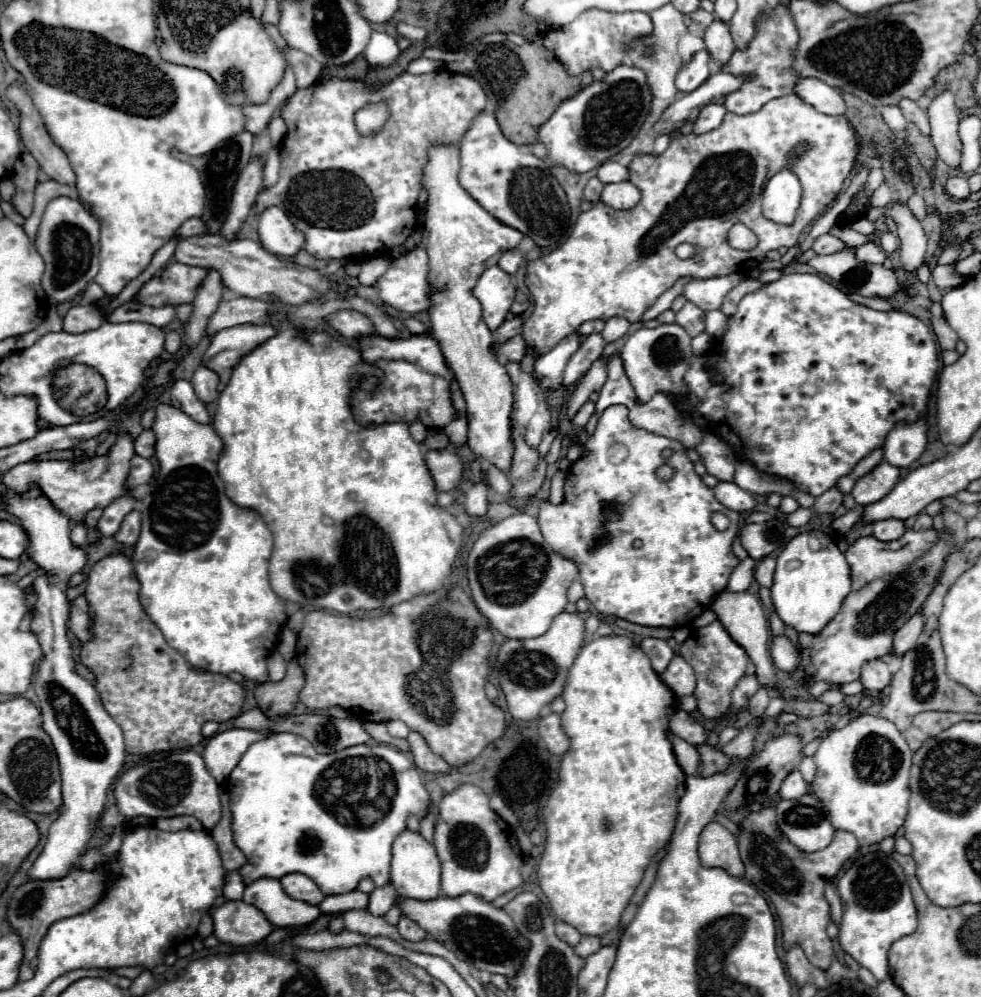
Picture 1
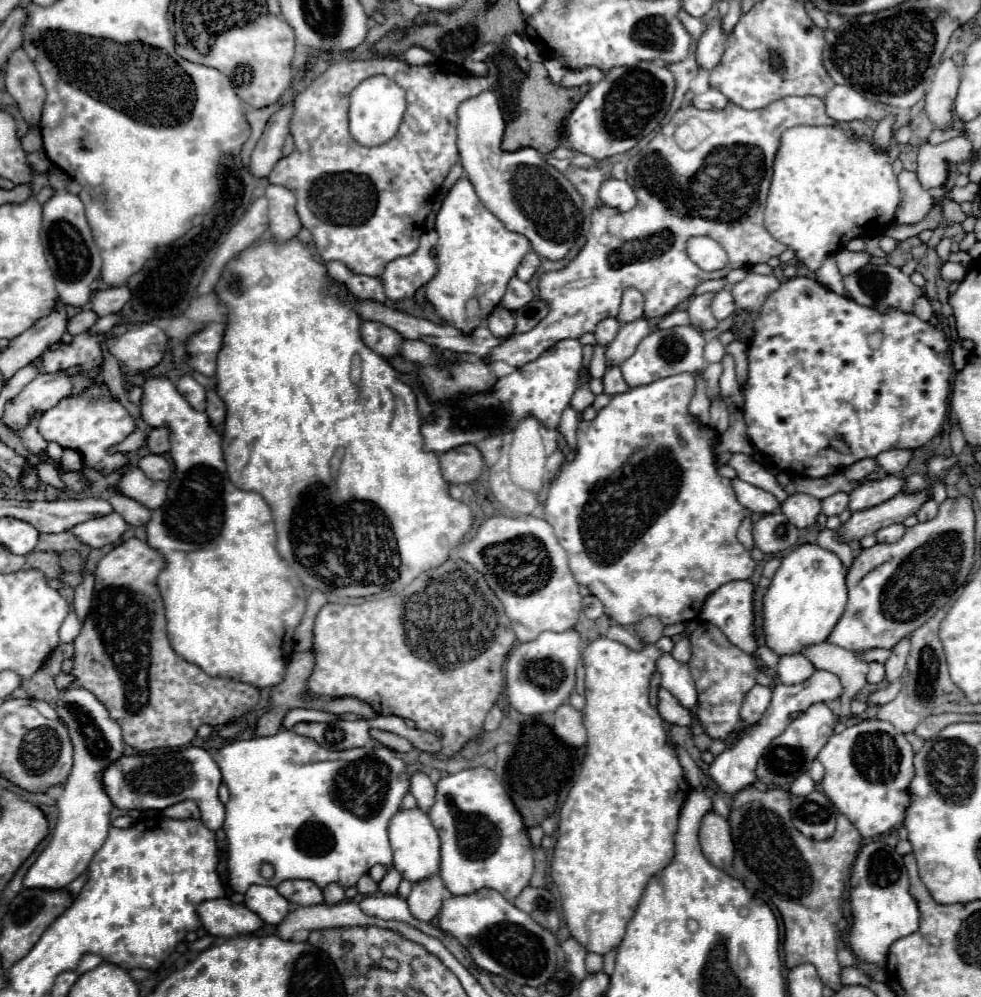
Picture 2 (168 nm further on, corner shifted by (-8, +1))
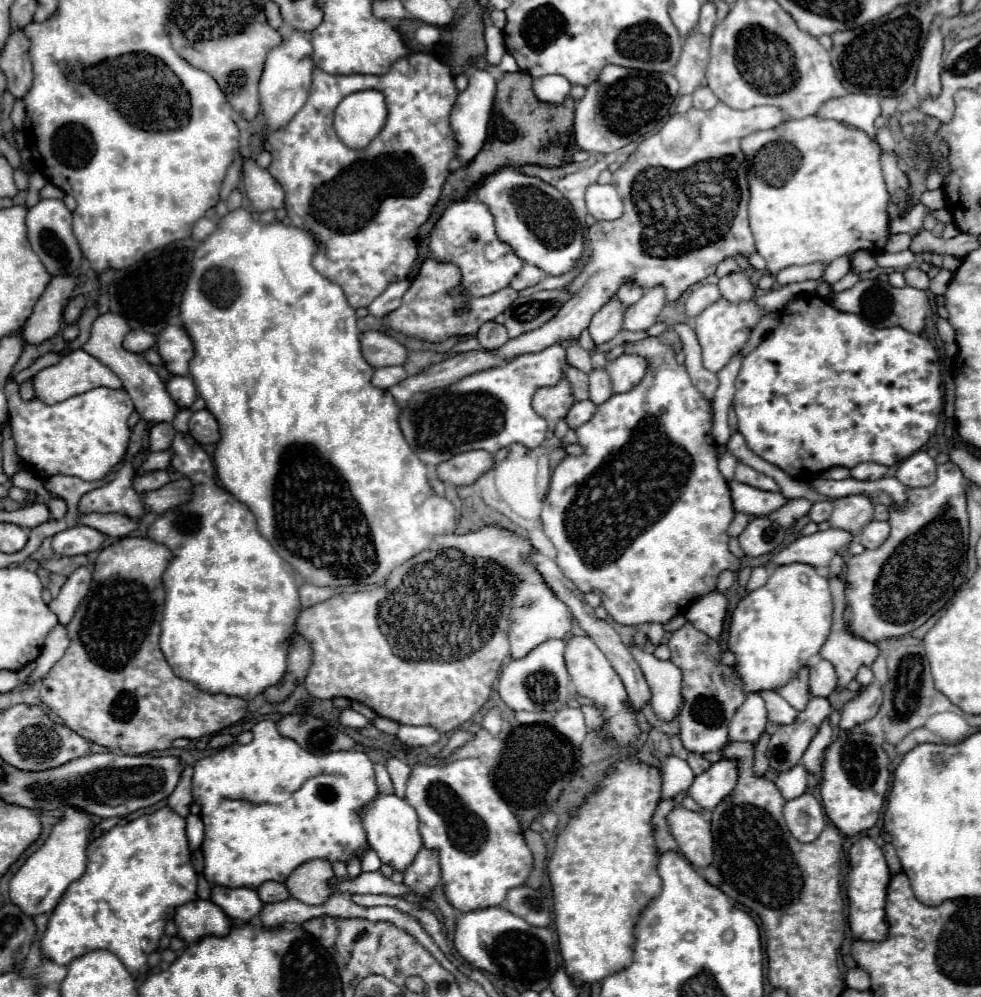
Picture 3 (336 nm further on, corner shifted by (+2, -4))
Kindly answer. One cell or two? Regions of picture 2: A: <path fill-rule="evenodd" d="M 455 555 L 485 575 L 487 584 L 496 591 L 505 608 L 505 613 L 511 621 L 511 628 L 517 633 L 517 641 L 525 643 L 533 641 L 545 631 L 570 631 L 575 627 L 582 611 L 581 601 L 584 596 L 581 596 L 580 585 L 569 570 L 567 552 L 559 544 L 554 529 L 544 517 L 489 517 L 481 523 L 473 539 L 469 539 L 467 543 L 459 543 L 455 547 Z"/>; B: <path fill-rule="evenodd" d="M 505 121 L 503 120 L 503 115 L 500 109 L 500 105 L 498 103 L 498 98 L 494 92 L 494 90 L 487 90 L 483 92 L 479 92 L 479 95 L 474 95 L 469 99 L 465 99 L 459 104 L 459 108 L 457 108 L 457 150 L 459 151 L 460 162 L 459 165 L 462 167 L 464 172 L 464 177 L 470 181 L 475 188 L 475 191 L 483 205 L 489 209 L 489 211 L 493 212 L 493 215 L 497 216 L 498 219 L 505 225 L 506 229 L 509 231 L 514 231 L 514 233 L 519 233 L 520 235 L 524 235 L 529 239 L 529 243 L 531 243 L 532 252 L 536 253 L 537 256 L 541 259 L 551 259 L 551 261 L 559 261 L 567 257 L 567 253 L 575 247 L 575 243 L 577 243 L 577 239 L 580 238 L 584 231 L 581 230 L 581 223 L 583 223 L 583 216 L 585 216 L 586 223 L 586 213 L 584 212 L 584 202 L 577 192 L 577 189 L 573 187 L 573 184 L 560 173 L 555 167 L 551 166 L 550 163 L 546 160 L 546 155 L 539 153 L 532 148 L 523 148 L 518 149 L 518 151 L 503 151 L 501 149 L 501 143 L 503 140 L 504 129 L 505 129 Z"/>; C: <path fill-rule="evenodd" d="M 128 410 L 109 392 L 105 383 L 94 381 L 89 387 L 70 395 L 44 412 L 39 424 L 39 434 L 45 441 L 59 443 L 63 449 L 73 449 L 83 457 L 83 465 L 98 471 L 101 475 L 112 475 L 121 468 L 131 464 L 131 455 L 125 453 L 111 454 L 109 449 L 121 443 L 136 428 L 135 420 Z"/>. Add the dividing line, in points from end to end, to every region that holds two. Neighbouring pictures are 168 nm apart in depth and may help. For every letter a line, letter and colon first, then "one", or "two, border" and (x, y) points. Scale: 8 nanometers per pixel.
A: one
B: one
C: one

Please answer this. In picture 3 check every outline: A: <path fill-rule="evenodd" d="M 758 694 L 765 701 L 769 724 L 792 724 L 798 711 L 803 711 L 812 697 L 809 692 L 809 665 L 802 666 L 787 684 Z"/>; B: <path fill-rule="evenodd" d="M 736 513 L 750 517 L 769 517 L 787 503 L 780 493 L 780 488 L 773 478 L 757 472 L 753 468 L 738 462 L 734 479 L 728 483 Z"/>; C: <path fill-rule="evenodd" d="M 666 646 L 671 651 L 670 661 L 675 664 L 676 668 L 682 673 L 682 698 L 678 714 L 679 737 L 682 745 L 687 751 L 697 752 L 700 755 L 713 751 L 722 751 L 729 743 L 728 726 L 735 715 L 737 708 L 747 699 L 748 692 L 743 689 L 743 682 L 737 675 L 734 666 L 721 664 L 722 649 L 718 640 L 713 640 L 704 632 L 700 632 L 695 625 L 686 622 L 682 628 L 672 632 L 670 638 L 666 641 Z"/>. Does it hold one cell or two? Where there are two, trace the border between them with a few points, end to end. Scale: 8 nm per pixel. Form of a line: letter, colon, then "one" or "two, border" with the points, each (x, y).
A: two, border (773, 691), (778, 693), (797, 711)
B: two, border (733, 479), (759, 489), (779, 491)
C: one

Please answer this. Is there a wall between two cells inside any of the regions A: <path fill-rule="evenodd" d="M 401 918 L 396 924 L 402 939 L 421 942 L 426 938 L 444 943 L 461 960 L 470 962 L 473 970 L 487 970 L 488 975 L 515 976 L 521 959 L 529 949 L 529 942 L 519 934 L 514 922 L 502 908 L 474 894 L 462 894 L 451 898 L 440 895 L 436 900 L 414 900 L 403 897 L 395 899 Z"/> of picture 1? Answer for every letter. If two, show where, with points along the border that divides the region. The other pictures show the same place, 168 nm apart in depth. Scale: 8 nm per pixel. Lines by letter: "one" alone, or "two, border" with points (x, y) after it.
A: two, border (402, 917), (408, 917), (415, 922), (428, 937)

